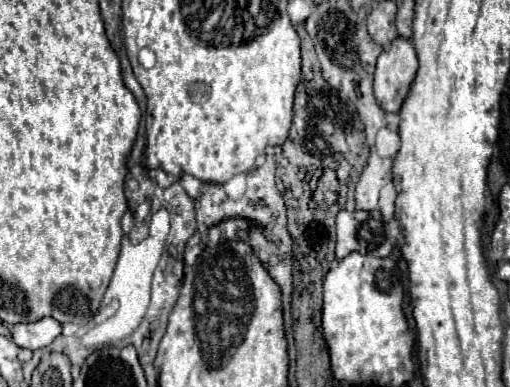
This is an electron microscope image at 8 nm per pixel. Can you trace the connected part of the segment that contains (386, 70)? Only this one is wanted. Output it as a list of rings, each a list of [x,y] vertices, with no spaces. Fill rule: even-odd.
[[[395,38],[391,48],[377,60],[375,100],[387,114],[397,114],[417,74],[415,48],[405,38]]]

